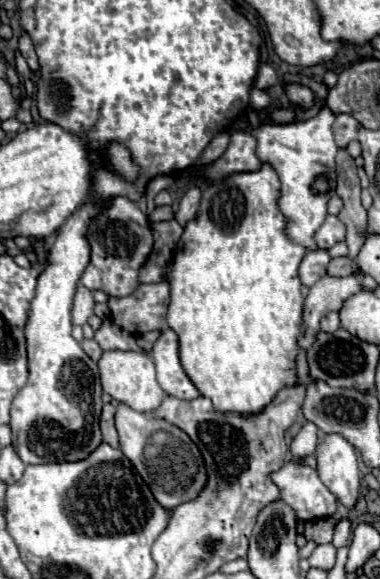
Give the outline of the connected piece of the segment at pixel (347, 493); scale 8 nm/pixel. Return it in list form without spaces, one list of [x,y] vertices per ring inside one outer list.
[[[327,434],[317,446],[317,472],[321,482],[337,496],[337,500],[353,508],[359,500],[359,468],[355,448],[337,434]]]

